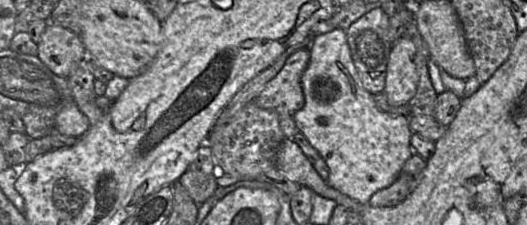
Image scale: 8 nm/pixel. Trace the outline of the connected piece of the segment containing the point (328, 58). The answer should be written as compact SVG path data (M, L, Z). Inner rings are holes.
M335 28L326 33L318 33L312 37L312 43L307 49L310 51L310 60L301 77L304 105L293 115L297 130L326 162L329 168L327 184L362 205L369 205L375 192L394 183L404 163L414 153L410 145L413 132L409 127L409 117L389 115L377 108L373 95L362 86L352 60L346 30Z

